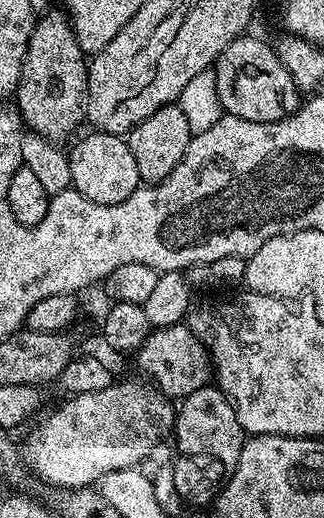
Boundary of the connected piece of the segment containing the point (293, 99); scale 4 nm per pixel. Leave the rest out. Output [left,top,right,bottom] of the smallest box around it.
[212,35,300,122]

